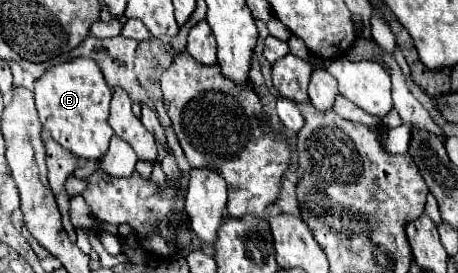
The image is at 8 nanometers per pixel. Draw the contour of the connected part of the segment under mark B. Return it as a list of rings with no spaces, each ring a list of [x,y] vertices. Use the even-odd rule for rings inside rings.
[[[76,57],[50,67],[40,79],[36,79],[34,95],[44,131],[64,149],[82,159],[98,159],[108,151],[108,143],[114,135],[112,127],[108,125],[112,87],[104,81],[102,69],[96,61]]]

